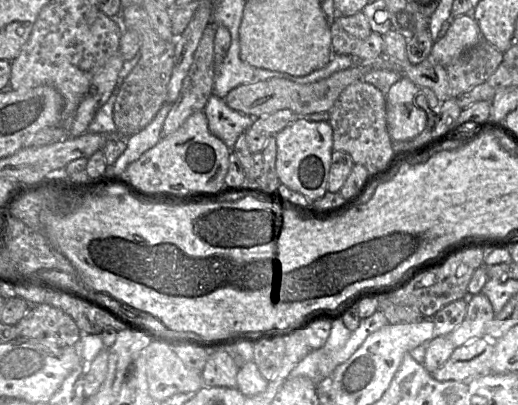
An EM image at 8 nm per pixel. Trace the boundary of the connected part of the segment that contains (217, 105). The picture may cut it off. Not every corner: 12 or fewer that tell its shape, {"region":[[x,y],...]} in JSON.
{"region":[[213,94],[203,109],[210,132],[229,149],[254,118]]}

